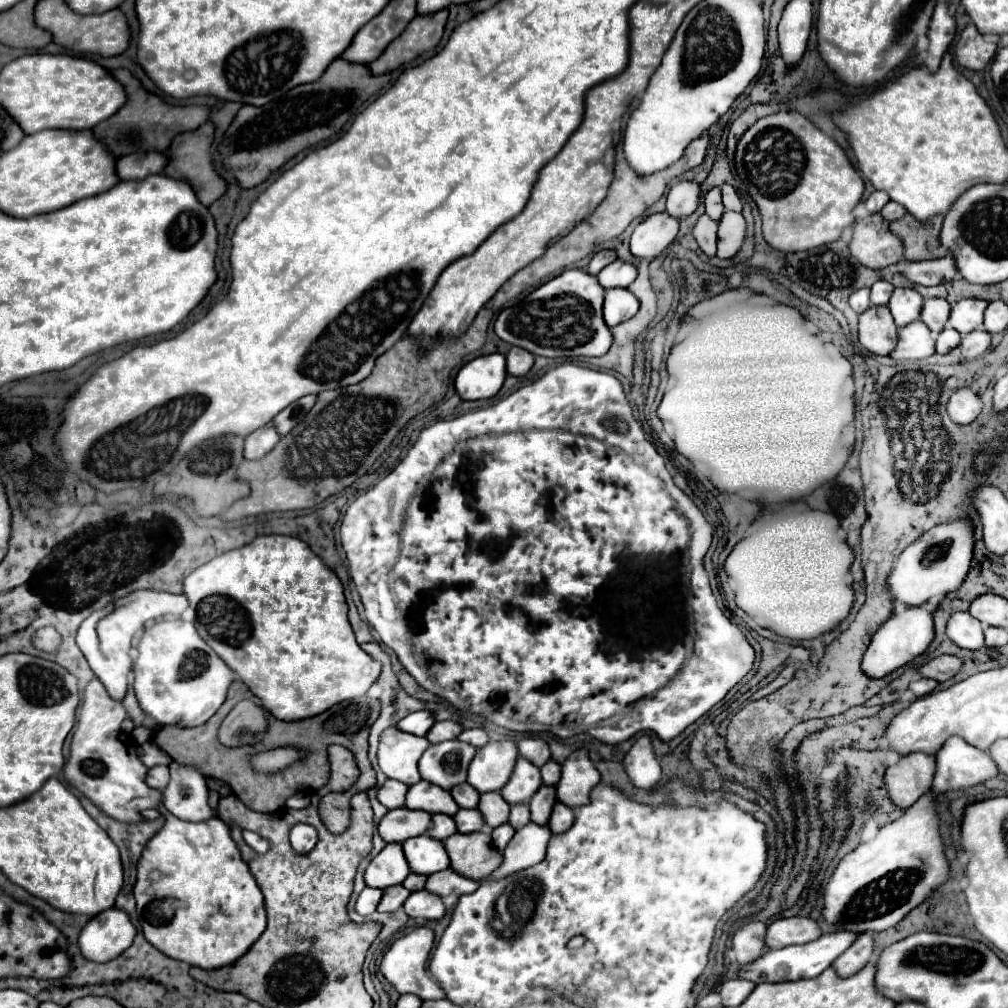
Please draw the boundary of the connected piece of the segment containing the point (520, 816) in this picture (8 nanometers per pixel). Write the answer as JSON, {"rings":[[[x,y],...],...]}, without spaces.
{"rings":[[[512,805],[508,823],[510,823],[514,829],[520,829],[520,827],[524,827],[528,821],[530,821],[530,809],[528,809],[528,805]]]}

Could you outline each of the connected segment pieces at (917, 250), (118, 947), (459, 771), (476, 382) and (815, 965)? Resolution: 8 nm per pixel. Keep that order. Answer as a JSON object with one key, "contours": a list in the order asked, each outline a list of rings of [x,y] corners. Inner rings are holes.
{"contours":[[[[906,213],[906,217],[890,223],[890,231],[904,243],[904,257],[908,261],[946,257],[950,251],[942,243],[938,243],[940,229],[942,217],[932,217],[920,223]]],[[[112,907],[88,921],[88,925],[80,931],[78,947],[82,957],[88,961],[104,963],[124,953],[132,945],[134,935],[136,927],[130,923],[130,917]]],[[[442,741],[430,745],[420,761],[418,769],[422,779],[440,785],[444,789],[452,789],[454,785],[460,785],[466,781],[468,765],[476,753],[476,747],[464,741]]],[[[500,353],[480,355],[466,363],[456,375],[456,391],[462,399],[476,401],[494,397],[506,379],[506,357]]],[[[836,931],[830,935],[822,935],[816,941],[810,941],[806,945],[792,945],[784,949],[770,949],[754,963],[742,967],[742,977],[750,979],[754,983],[778,983],[778,981],[798,981],[798,979],[810,979],[820,975],[824,969],[828,969],[838,955],[842,955],[862,933],[852,931]]]]}

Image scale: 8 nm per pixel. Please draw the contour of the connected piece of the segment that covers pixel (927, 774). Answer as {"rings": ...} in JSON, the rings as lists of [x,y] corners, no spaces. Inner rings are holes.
{"rings":[[[910,753],[900,757],[900,761],[894,767],[888,767],[884,775],[890,801],[898,809],[908,809],[914,805],[920,795],[930,791],[934,767],[936,759],[924,753]]]}

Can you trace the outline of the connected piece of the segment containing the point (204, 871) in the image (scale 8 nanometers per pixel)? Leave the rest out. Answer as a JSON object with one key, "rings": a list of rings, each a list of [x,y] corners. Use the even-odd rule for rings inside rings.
{"rings":[[[160,802],[157,809],[150,809],[142,811],[142,816],[145,819],[153,820],[161,816],[165,817],[165,823],[162,827],[162,831],[158,835],[154,835],[154,839],[150,839],[150,845],[146,845],[140,861],[138,861],[138,881],[134,885],[134,897],[136,897],[136,905],[138,905],[138,921],[140,921],[140,927],[144,931],[144,937],[156,947],[160,949],[166,957],[172,957],[176,961],[186,961],[194,967],[200,967],[200,969],[220,969],[220,967],[228,967],[232,965],[234,961],[238,961],[238,957],[244,957],[248,951],[250,951],[250,945],[254,945],[254,941],[258,941],[258,937],[264,933],[266,929],[266,911],[264,911],[264,897],[262,897],[262,891],[258,889],[248,865],[242,861],[240,857],[240,851],[236,849],[236,843],[232,841],[230,837],[230,825],[218,817],[210,819],[210,821],[202,821],[202,823],[190,823],[190,821],[182,821],[182,819],[176,819],[174,815],[165,809],[162,802]],[[162,903],[170,903],[172,911],[168,915],[162,915]]]}

